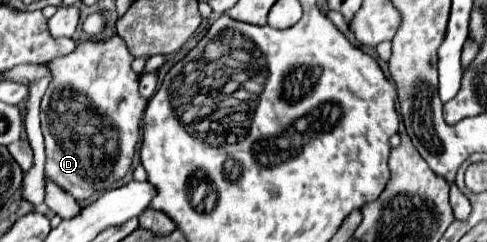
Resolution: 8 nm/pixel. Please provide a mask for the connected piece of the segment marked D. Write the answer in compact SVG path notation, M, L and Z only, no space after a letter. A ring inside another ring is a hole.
M112 36L108 40L84 40L76 46L76 50L68 56L56 58L48 62L52 80L42 96L42 134L46 144L46 174L58 186L68 188L68 192L76 200L86 200L96 192L104 192L114 188L130 170L136 144L140 140L140 116L146 108L146 100L138 94L140 76L130 68L134 56L128 52L126 42L120 36ZM70 114L98 114L94 124L86 120L86 124L70 124ZM86 128L86 140L80 130Z

